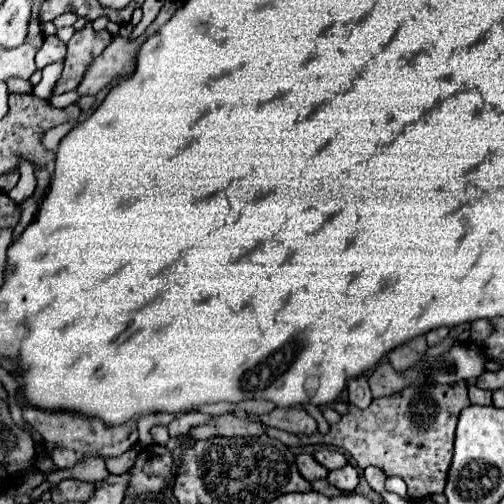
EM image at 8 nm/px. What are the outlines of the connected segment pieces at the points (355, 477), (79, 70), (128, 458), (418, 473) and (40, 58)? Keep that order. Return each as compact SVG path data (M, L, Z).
M347 464L345 468L331 470L329 476L327 476L327 480L329 480L329 484L333 484L333 486L337 486L341 490L353 492L355 486L359 484L359 474L357 474L357 470L351 464Z
M87 22L83 30L77 30L69 40L71 52L65 60L65 70L53 90L53 94L63 94L75 90L83 72L91 60L95 60L103 48L111 42L111 34L107 30L93 30L93 22Z
M141 445L135 446L129 449L127 452L121 456L109 458L105 460L107 469L111 474L121 475L127 472L135 463L135 460L141 451Z
M463 380L447 386L407 386L395 396L375 398L365 410L349 406L349 414L331 426L325 444L339 444L339 448L347 450L357 460L359 468L377 466L387 476L401 476L411 500L429 498L445 490L453 460L457 418L465 406L469 406L469 398Z
M45 36L43 46L39 48L35 56L35 64L42 70L49 62L63 60L65 58L65 44L57 36Z

